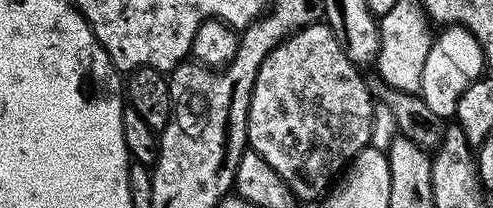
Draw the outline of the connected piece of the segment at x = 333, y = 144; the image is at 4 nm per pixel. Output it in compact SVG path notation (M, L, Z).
M317 22L306 26L302 30L298 30L292 36L287 38L274 49L266 58L266 62L262 62L262 66L258 70L258 78L254 82L254 90L250 98L250 114L248 115L248 148L251 151L262 154L262 158L266 158L266 162L270 162L270 166L274 166L274 170L278 170L278 174L287 184L299 186L299 184L325 184L331 185L343 173L344 169L351 164L352 159L360 153L363 148L369 147L368 140L368 100L370 101L370 93L368 91L368 82L365 73L357 66L354 61L344 53L344 47L340 44L340 40L334 34L334 30L329 28L327 23Z

